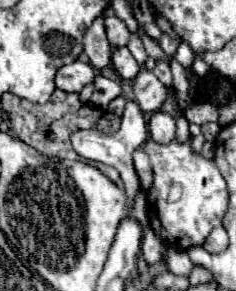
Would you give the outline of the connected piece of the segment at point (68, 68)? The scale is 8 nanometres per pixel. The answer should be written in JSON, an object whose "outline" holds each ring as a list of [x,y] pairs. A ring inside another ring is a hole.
{"outline":[[[80,60],[62,66],[56,72],[56,88],[64,92],[80,92],[88,82],[94,80],[94,68]]]}

